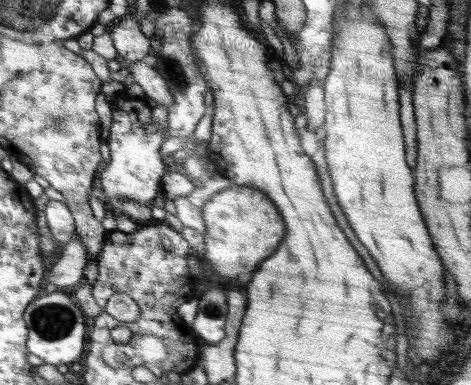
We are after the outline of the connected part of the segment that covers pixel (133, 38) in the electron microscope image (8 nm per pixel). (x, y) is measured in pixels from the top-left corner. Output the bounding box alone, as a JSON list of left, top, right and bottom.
[110,18,151,68]

